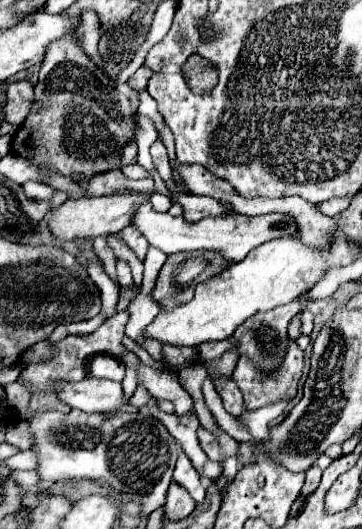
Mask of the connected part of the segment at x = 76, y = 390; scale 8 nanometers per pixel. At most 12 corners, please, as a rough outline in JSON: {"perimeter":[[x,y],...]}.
{"perimeter":[[86,377],[52,383],[72,409],[108,413],[128,405],[122,383]]}

